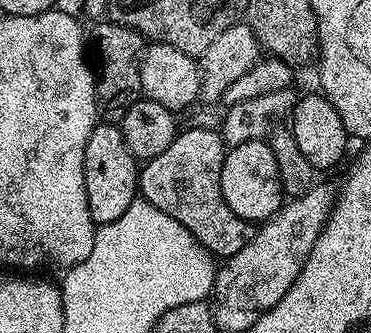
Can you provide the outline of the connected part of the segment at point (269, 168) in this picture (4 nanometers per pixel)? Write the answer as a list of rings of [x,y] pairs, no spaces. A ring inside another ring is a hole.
[[[252,140],[229,148],[221,171],[221,189],[227,206],[231,206],[231,210],[235,210],[239,218],[250,222],[271,219],[281,208],[283,193],[279,166],[275,166],[275,154],[271,154],[269,143],[265,140]]]

